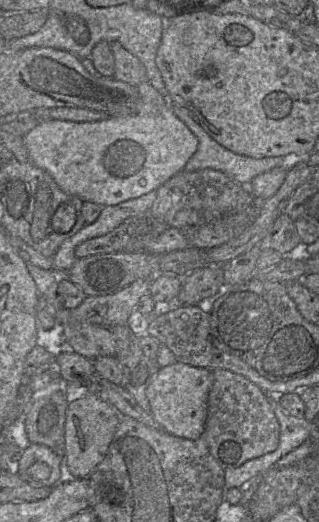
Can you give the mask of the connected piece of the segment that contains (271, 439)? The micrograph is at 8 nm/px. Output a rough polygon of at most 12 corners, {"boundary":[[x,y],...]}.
{"boundary":[[212,370],[202,437],[224,469],[275,451],[267,393]]}

